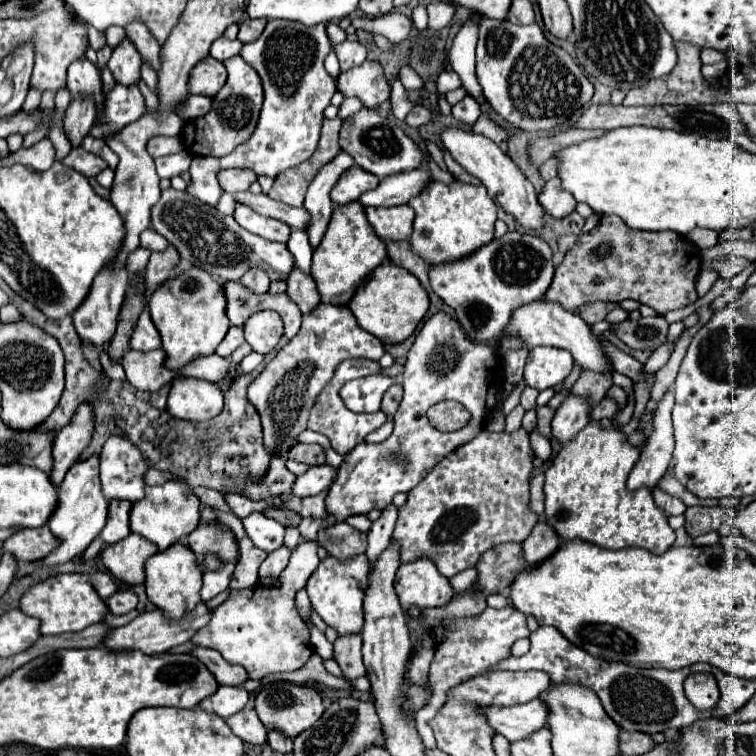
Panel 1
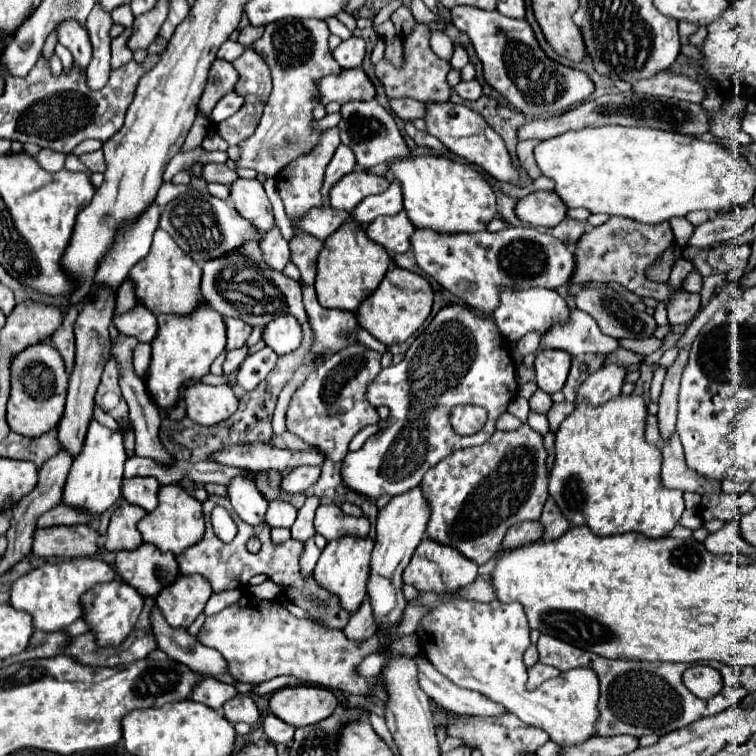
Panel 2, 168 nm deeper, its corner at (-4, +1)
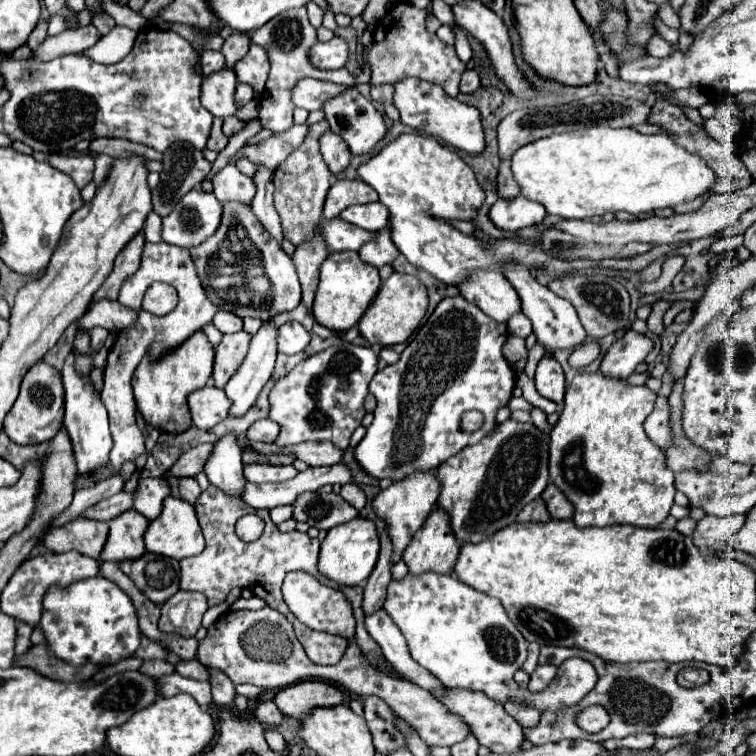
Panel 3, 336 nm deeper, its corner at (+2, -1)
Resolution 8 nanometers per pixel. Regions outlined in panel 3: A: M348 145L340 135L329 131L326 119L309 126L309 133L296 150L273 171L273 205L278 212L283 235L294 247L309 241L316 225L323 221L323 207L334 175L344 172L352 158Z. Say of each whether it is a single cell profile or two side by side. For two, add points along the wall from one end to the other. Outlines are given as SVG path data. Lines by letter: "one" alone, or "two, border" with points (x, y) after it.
A: two, border (328, 131), (319, 138), (319, 151), (329, 172), (333, 176)

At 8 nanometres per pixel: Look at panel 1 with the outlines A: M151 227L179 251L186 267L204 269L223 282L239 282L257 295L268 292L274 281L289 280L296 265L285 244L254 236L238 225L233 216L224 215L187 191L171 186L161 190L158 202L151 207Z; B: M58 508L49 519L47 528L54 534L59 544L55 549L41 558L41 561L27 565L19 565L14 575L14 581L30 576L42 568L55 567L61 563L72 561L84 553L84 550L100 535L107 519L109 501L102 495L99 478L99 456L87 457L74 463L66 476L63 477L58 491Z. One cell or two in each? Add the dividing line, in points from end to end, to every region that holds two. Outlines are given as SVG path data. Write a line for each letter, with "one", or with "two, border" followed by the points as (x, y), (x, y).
A: two, border (239, 281), (251, 267), (262, 267), (265, 270), (266, 277), (271, 282)
B: one

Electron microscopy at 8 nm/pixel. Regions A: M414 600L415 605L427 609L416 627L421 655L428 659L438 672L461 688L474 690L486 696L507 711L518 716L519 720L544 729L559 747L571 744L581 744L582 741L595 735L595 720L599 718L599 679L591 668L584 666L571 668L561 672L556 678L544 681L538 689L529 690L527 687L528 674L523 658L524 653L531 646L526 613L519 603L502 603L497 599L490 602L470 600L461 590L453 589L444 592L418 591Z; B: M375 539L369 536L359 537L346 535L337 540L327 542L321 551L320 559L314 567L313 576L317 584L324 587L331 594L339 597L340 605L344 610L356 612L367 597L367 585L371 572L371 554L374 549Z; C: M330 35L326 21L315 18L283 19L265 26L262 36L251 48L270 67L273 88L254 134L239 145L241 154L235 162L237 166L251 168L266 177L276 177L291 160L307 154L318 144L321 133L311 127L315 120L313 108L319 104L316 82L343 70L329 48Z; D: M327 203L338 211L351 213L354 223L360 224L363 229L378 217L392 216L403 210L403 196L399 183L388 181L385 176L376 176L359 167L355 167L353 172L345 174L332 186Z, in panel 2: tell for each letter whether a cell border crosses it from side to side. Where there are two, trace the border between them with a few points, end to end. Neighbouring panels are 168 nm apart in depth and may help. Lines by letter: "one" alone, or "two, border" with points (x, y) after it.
A: one
B: one
C: one
D: two, border (392, 182), (380, 193), (364, 198), (350, 212)

